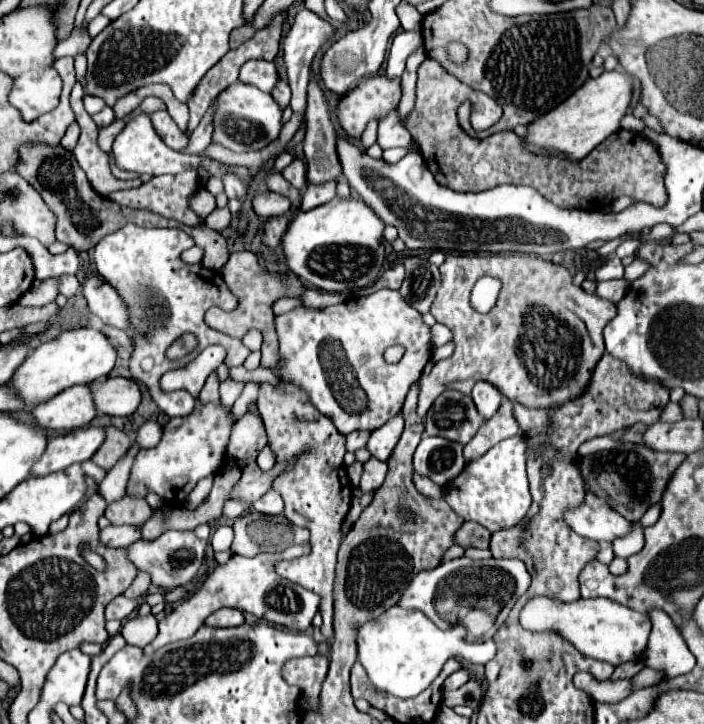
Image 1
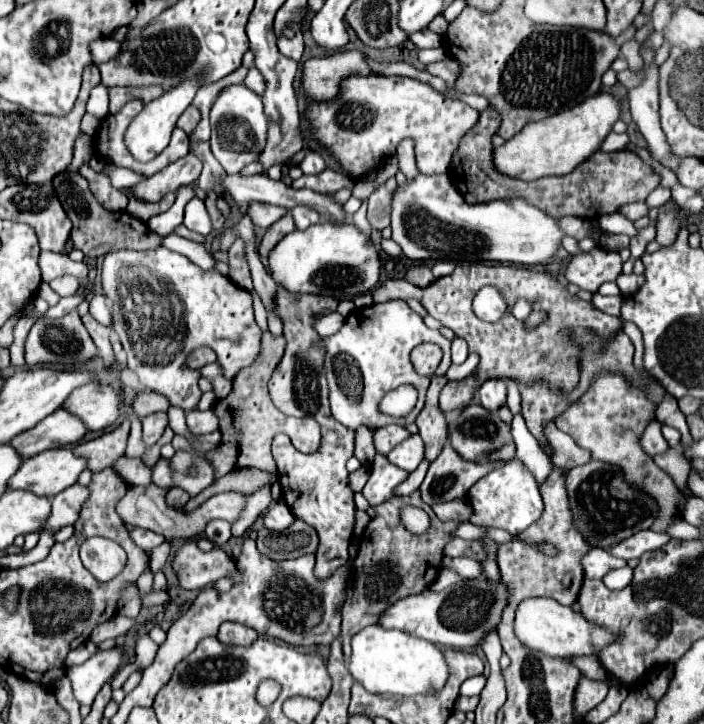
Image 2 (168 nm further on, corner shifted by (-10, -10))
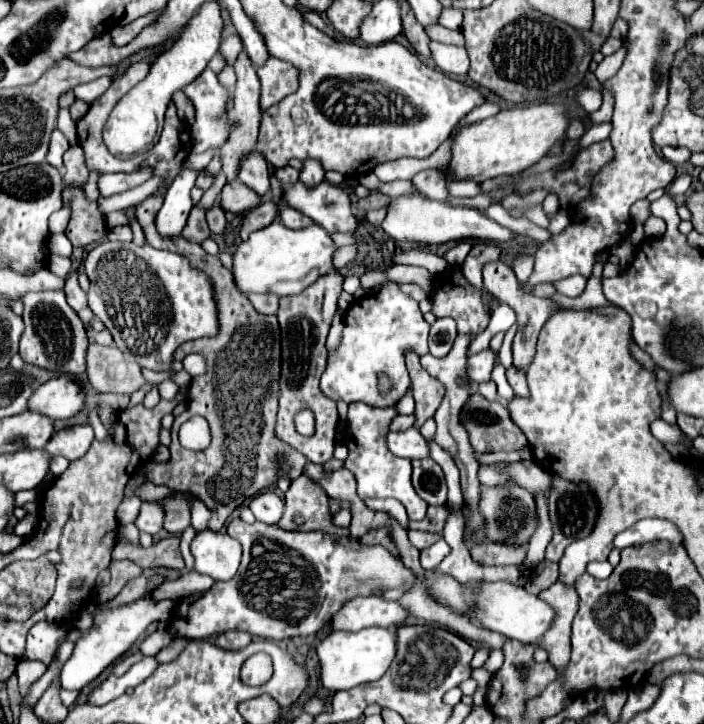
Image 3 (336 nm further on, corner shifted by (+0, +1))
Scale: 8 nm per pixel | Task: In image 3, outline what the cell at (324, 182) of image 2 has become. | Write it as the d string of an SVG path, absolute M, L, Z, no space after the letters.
M284 166L284 168L274 170L274 176L276 176L282 184L296 182L296 180L298 180L298 174L300 174L300 170L296 170L296 168L292 168L292 166Z

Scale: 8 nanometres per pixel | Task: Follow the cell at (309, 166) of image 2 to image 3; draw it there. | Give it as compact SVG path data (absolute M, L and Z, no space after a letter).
M302 160L304 162L304 168L300 172L300 180L306 184L306 186L316 186L324 180L324 174L326 170L322 168L322 164L318 160Z

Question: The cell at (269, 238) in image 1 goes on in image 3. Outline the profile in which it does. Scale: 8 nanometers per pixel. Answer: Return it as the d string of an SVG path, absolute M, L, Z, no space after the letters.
M264 200L260 202L252 212L246 214L242 226L240 226L240 238L242 240L248 240L248 236L254 232L254 230L260 230L268 224L272 224L278 216L278 204L274 200Z

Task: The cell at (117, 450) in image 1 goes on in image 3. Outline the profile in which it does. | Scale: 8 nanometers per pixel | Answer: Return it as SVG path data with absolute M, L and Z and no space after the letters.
M70 426L64 428L60 432L56 432L50 442L48 442L48 452L50 454L60 454L68 460L78 460L80 456L84 456L88 452L88 448L92 446L94 440L94 430L92 426Z

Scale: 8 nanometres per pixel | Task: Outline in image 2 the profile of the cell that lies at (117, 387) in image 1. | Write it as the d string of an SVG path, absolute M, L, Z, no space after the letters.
M86 383L74 389L62 407L78 417L88 431L100 431L116 423L120 399L118 391L110 385Z

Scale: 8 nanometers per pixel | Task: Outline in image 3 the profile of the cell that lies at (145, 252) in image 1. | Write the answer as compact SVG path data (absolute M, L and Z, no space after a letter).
M106 240L88 252L84 260L84 270L90 278L88 300L92 312L110 330L116 346L122 352L132 354L142 368L154 372L168 372L170 376L174 376L172 362L174 362L176 348L188 340L196 340L202 336L216 336L218 332L216 294L212 292L212 280L208 280L204 272L196 272L188 264L188 260L184 260L184 256L180 254L164 252L152 248L150 244L136 246L134 242Z

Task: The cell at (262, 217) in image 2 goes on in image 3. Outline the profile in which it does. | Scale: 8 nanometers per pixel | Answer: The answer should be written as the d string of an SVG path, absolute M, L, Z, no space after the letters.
M238 180L228 182L222 188L222 206L224 206L226 212L242 214L250 208L256 208L258 204L260 204L260 194L256 194L246 184L240 184Z

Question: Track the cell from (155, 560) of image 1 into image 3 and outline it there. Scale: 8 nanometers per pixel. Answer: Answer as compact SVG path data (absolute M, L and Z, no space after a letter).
M204 530L198 532L196 538L192 540L192 556L194 556L194 570L200 574L208 574L214 580L230 580L238 566L240 566L240 556L242 556L242 548L236 540L232 540L228 534L222 532L212 532L212 530Z

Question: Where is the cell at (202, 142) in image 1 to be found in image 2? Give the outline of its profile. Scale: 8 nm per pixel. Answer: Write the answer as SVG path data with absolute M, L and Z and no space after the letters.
M188 153L186 157L178 159L176 163L168 165L166 169L158 171L156 175L142 179L140 183L132 185L128 191L128 195L142 199L144 203L156 203L160 201L168 191L176 191L180 185L188 185L192 181L198 179L202 171L202 163L196 155Z

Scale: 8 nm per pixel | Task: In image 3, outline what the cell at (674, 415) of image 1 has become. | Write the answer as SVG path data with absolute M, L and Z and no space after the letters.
M662 418L654 420L654 422L650 424L650 430L652 430L652 434L654 434L660 442L670 442L670 444L678 444L678 442L680 442L680 432L678 432L678 428L670 426L670 424L664 422Z

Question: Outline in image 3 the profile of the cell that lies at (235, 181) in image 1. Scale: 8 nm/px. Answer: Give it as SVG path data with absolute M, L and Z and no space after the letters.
M252 294L248 296L252 306L260 312L260 314L276 314L278 312L278 302L280 298L276 294Z

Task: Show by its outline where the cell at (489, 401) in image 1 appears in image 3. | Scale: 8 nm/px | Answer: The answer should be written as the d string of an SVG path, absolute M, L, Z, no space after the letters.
M484 350L480 354L474 354L470 360L468 360L468 378L474 386L482 384L484 380L490 380L490 374L492 374L492 368L494 368L494 354L492 350Z

